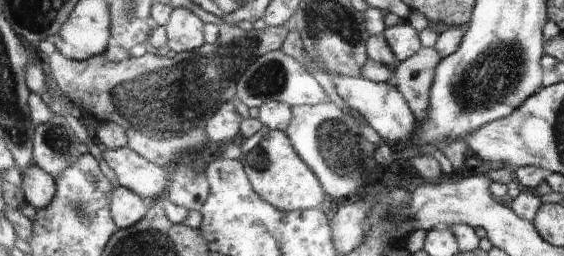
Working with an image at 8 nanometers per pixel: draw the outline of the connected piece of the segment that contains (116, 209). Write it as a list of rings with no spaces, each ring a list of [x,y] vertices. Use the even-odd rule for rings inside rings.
[[[127,187],[116,188],[111,209],[119,229],[134,227],[148,215],[151,207],[141,195]]]

